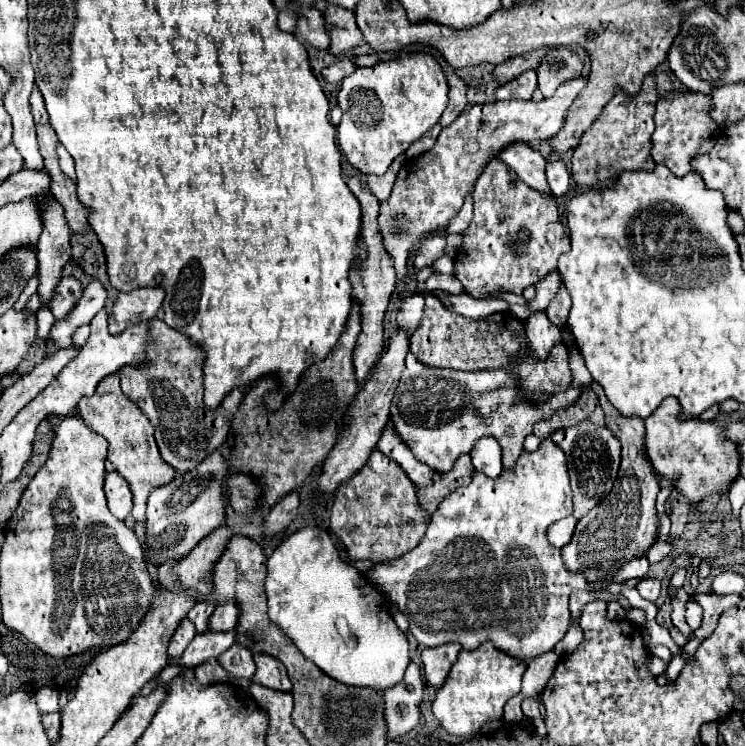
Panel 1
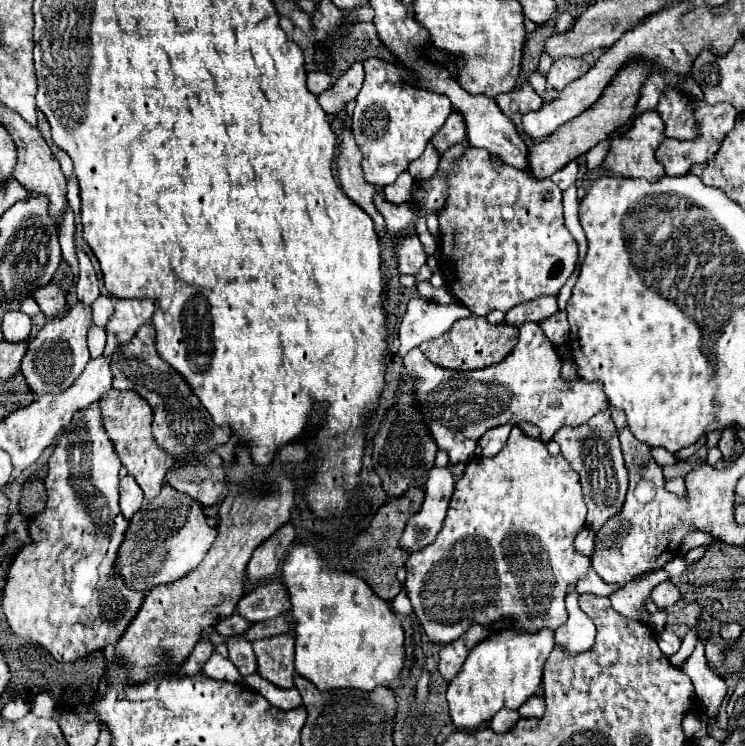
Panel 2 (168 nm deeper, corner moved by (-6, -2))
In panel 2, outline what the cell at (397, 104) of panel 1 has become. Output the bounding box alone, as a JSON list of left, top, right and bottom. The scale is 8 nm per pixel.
[351,59,453,187]

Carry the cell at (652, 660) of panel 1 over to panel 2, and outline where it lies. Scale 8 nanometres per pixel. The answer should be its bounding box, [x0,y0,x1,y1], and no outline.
[681,645,727,717]

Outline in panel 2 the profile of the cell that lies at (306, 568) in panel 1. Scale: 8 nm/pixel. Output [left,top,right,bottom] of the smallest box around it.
[281,545,405,691]

